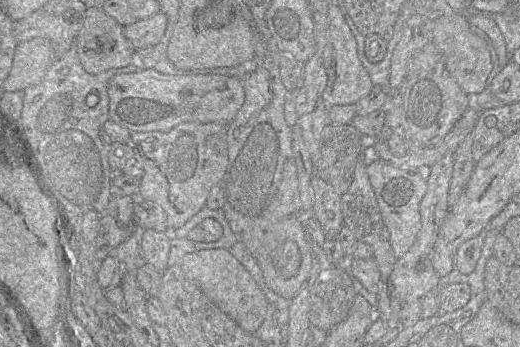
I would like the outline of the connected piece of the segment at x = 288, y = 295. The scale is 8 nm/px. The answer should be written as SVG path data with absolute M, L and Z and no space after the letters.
M294 156L284 164L282 179L275 198L259 216L243 215L229 203L226 203L222 209L232 232L256 259L266 284L277 295L290 301L302 287L309 288L314 283L319 273L319 266L306 240L304 228L298 220L302 209Z

